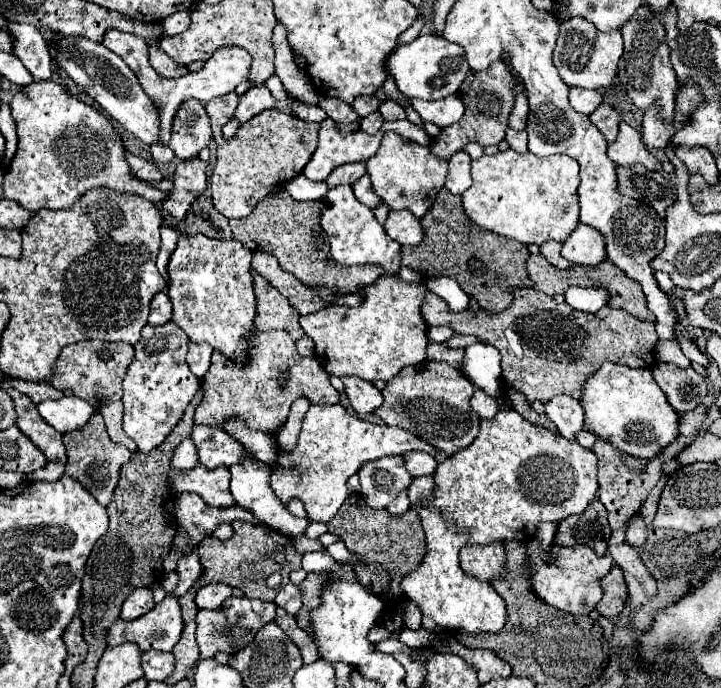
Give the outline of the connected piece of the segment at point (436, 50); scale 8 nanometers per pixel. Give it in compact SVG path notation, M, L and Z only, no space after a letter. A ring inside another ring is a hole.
M421 35L411 43L395 47L387 55L387 61L383 61L387 75L395 79L397 89L409 97L409 99L425 99L435 101L443 99L447 95L457 93L461 87L465 73L469 71L469 65L465 61L465 51L461 45L455 45L439 35Z

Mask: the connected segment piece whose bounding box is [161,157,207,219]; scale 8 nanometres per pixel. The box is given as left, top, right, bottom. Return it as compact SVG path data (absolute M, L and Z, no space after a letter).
M195 157L193 161L179 161L175 167L175 179L173 189L169 191L167 201L161 201L161 207L173 217L183 219L191 203L205 191L205 167L207 161L201 161Z

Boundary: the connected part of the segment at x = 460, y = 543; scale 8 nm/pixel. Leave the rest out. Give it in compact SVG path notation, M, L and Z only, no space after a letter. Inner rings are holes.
M515 409L499 411L493 419L481 419L477 439L469 447L443 459L433 475L433 483L433 499L429 505L411 503L411 509L417 511L417 515L421 517L429 549L423 557L423 563L401 581L401 587L405 591L405 597L419 605L425 629L465 629L469 633L497 633L505 625L507 617L505 601L492 585L478 580L460 568L459 551L467 545L489 545L491 541L515 539L529 543L533 541L539 523L559 523L569 515L585 511L599 489L597 457L591 449L585 449L579 443L555 435L545 427L525 421Z

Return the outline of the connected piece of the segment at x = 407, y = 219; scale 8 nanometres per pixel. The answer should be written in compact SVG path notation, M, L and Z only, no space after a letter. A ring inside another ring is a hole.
M391 211L383 223L385 233L399 245L417 245L423 239L423 227L409 211Z

